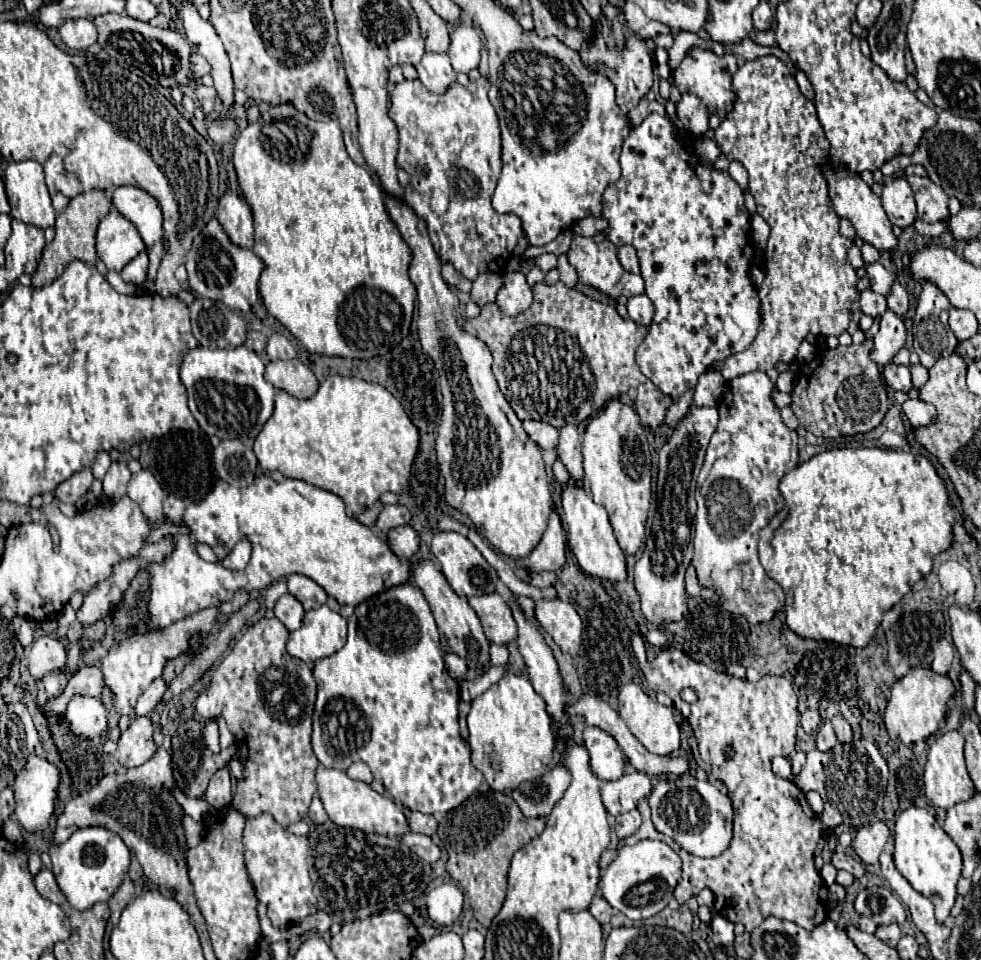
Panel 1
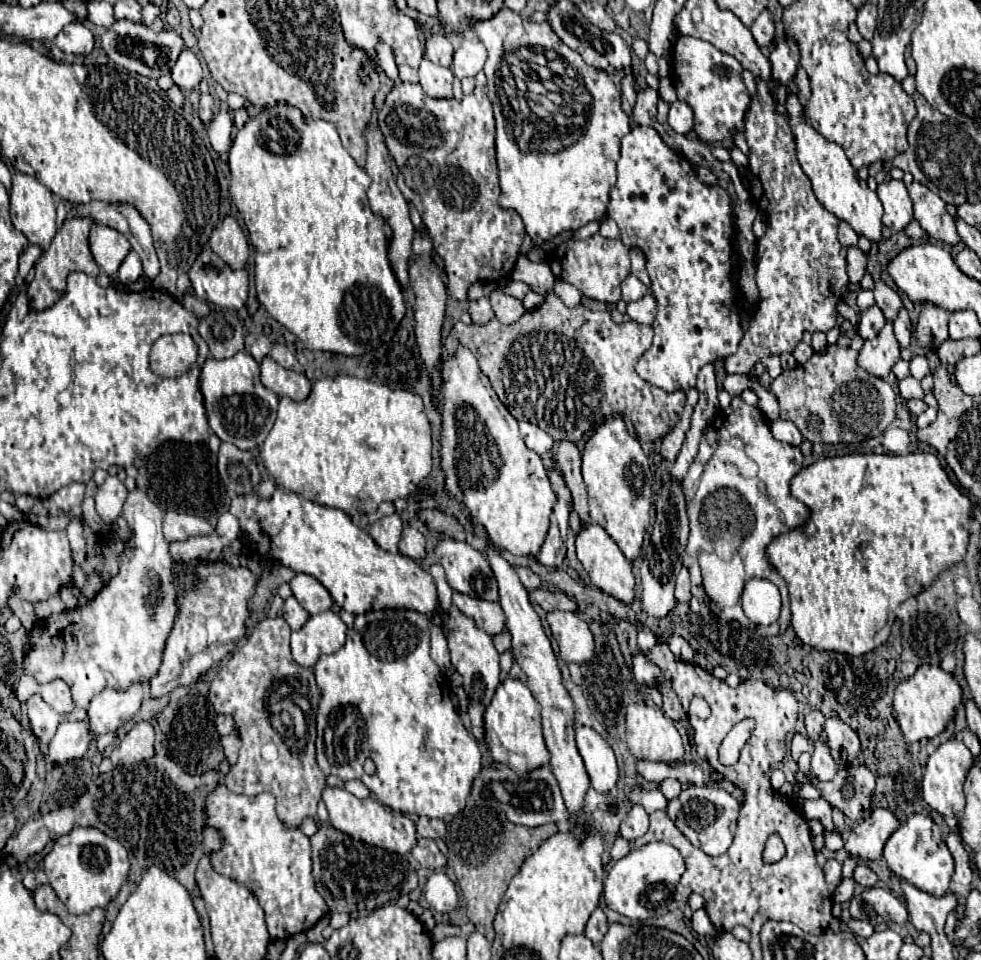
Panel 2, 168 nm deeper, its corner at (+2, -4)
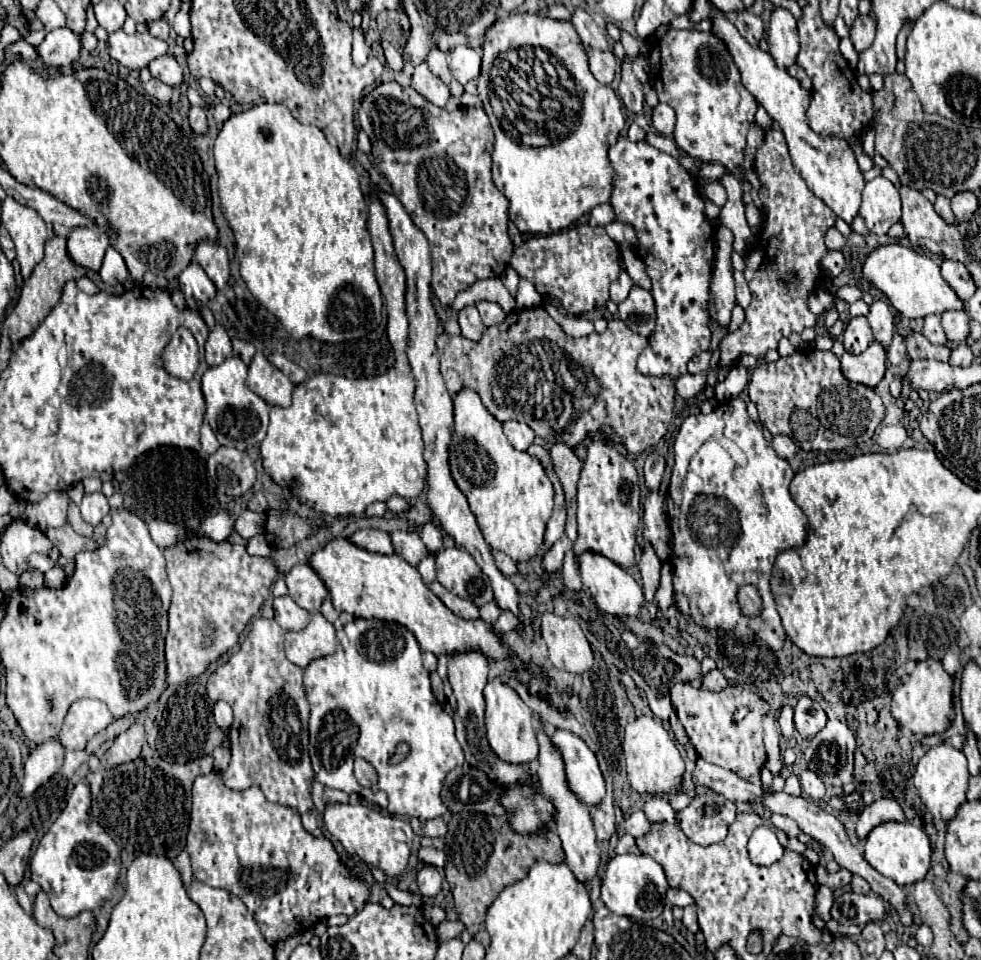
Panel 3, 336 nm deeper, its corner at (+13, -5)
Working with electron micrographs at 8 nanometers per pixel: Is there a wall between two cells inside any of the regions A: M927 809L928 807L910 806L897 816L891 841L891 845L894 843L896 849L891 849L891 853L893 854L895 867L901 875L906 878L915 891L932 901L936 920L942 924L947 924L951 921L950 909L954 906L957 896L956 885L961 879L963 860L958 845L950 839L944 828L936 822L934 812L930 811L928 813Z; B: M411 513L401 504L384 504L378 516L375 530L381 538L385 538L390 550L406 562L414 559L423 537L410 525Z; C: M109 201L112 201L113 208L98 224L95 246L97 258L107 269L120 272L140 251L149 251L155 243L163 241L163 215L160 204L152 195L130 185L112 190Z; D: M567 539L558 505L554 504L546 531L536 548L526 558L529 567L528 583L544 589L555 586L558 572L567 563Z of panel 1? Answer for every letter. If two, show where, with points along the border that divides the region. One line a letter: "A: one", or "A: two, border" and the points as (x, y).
A: one
B: two, border (409, 524), (402, 524), (392, 528), (386, 534), (386, 538)
C: two, border (113, 208), (132, 223), (145, 249)
D: two, border (557, 573), (544, 570), (529, 574)

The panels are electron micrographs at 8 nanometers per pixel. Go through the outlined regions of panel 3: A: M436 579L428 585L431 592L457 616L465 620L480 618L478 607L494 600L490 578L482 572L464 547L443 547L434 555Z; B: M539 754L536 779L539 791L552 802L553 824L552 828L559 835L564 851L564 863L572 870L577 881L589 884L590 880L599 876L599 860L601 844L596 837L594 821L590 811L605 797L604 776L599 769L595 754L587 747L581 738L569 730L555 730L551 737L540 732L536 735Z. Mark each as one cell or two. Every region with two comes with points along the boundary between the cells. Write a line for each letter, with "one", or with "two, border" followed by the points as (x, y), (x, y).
A: two, border (436, 579), (460, 597), (469, 599), (477, 607)
B: two, border (550, 737), (562, 758), (565, 779), (570, 791), (591, 808)

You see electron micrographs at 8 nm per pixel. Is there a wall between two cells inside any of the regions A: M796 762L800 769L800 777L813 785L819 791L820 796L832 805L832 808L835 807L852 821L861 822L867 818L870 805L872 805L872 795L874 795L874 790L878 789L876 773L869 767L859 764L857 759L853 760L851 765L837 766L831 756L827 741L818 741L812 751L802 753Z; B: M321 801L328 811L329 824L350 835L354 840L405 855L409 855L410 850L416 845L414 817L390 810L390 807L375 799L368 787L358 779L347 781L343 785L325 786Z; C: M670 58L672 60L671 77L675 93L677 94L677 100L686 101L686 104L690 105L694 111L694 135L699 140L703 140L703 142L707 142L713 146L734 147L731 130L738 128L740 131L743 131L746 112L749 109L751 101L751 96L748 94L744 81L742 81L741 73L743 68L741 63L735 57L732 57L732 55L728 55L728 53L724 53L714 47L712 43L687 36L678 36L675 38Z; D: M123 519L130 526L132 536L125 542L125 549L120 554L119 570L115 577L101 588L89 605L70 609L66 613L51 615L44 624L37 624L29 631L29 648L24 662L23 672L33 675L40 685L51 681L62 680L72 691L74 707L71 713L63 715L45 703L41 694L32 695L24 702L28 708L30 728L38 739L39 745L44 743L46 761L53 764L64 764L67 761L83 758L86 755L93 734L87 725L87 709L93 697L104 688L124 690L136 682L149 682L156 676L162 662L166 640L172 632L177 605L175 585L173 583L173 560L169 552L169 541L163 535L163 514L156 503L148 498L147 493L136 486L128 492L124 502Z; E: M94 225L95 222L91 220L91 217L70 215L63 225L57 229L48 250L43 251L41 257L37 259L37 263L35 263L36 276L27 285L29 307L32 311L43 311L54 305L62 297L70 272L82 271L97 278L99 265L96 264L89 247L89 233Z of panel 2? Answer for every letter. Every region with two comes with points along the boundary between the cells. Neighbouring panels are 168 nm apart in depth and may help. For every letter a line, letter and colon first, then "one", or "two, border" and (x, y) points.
A: two, border (811, 751), (810, 767), (819, 779), (829, 780), (834, 775), (837, 766)
B: two, border (341, 787), (359, 798), (371, 796)
C: one
D: two, border (86, 720), (64, 720), (56, 728), (53, 737), (45, 747)
E: one

